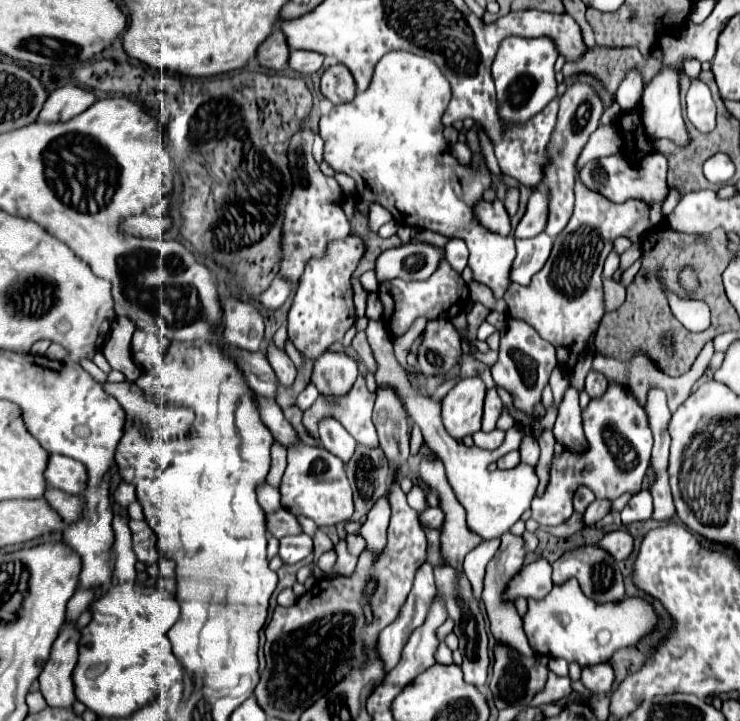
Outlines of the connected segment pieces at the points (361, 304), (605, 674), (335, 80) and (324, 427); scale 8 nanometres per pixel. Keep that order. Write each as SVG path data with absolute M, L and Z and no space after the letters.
M353 279L353 291L355 291L355 307L357 307L357 317L363 317L363 315L365 315L365 299L367 299L367 293L365 293L365 289L361 287L359 279Z
M597 663L581 669L581 683L595 695L605 695L613 685L613 669L609 663Z
M341 63L325 69L325 73L321 75L321 87L319 89L321 89L323 97L327 97L335 105L349 103L357 93L351 71Z
M325 419L325 423L321 423L319 437L329 453L337 455L343 463L349 463L357 443L353 443L353 437L347 435L347 431L335 419Z

